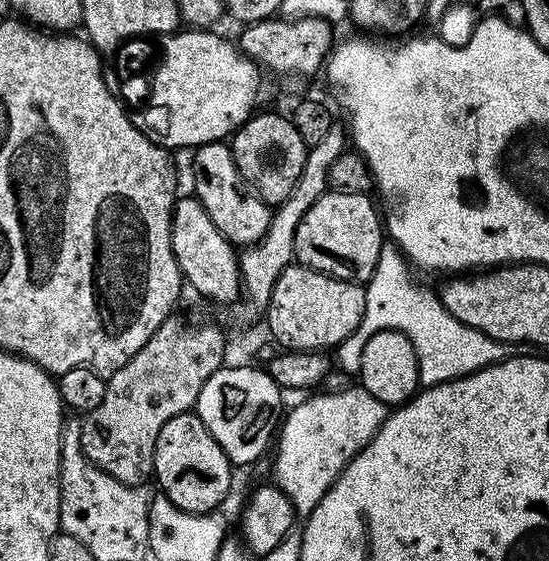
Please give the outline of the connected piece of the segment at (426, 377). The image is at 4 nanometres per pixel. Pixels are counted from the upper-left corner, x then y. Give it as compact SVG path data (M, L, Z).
M385 244L378 267L374 267L374 275L364 285L364 325L372 331L397 329L410 339L410 343L414 343L421 386L453 381L513 356L514 349L509 342L490 339L490 335L454 319L439 296L435 292L432 294L426 286L419 285L411 272L413 270L404 254L395 245Z

